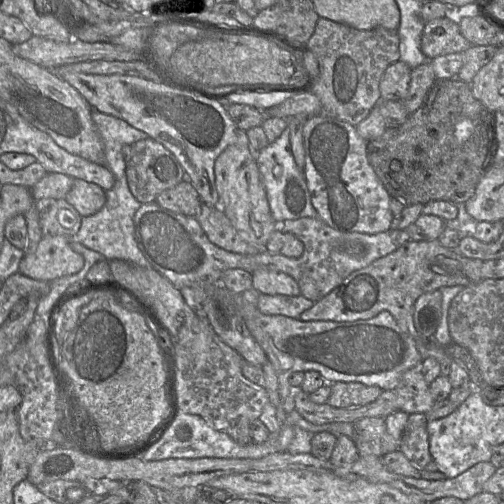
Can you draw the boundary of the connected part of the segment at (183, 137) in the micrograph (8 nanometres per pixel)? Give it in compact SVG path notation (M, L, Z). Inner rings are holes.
M66 73L63 80L74 87L93 109L122 119L132 127L143 131L149 138L161 143L178 160L185 171L184 179L198 192L203 203L219 207L215 184L214 164L217 157L230 145L250 147L245 131L240 130L228 115L225 104L187 91L176 89L161 82L128 75L95 75Z

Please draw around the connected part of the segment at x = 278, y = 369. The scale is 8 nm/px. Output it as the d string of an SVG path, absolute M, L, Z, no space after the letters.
M197 282L193 284L192 286L189 286L188 288L182 288L180 289L181 293L183 294L186 302L197 311L201 312L201 307L203 303L207 299L215 299L219 303L234 303L234 308L237 310L237 312L242 317L247 329L251 333L251 335L254 337L254 339L258 342L258 344L261 346L265 354L267 355L268 360L271 362L271 364L274 367L274 370L277 374L278 383L279 383L279 394L281 399L281 406L286 414L291 413L293 410L295 410L295 390L292 388L292 386L289 383L289 378L294 372L307 372L307 371L316 371L318 372L327 383L332 384L335 382L360 382L367 386L377 386L384 390L395 390L395 388L398 386L401 377L403 374L412 368L419 368L419 365L422 362L422 357L417 349L416 346L416 339L411 337L409 334L407 334L396 322L394 317L391 315L391 313L387 311L380 312L378 315L376 315L373 318L367 319L367 320L357 320L357 321L351 321L351 322L334 322L334 321L307 321L303 322L300 321L298 318L293 319L289 318L283 315L264 315L262 314L259 309L252 305L251 303L247 302L241 294L235 294L231 291L229 291L221 282Z

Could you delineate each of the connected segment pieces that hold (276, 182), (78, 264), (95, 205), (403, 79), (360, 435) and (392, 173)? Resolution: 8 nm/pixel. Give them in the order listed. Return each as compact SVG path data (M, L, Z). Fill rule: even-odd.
M287 127L284 134L281 134L274 142L268 144L259 152L256 152L256 162L271 214L277 223L303 217L318 217L317 211L311 203L304 172L297 166L293 158L290 148L290 131Z
M63 235L43 236L35 251L22 258L19 272L47 282L78 273L84 266L84 257L74 252L70 243Z
M75 178L65 197L82 217L94 215L106 203L106 192L97 184Z
M398 60L386 68L379 84L381 101L403 100L409 89L411 68Z
M366 417L354 425L354 443L360 456L382 457L398 449L398 443L388 433L385 418Z
M458 78L437 79L427 93L422 105L409 115L407 120L396 128L387 128L378 138L368 141L367 159L377 178L392 198L401 200L405 206L413 204L422 204L433 201L445 201L452 204L461 204L469 200L475 193L476 187L485 174L493 167L497 150L497 135L494 135L495 120L493 112L489 111L472 94L470 84L465 83Z

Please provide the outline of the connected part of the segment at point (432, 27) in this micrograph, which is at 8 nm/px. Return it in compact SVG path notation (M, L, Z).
M443 17L425 24L421 37L421 51L432 60L441 55L463 53L471 46L461 34L453 18Z

